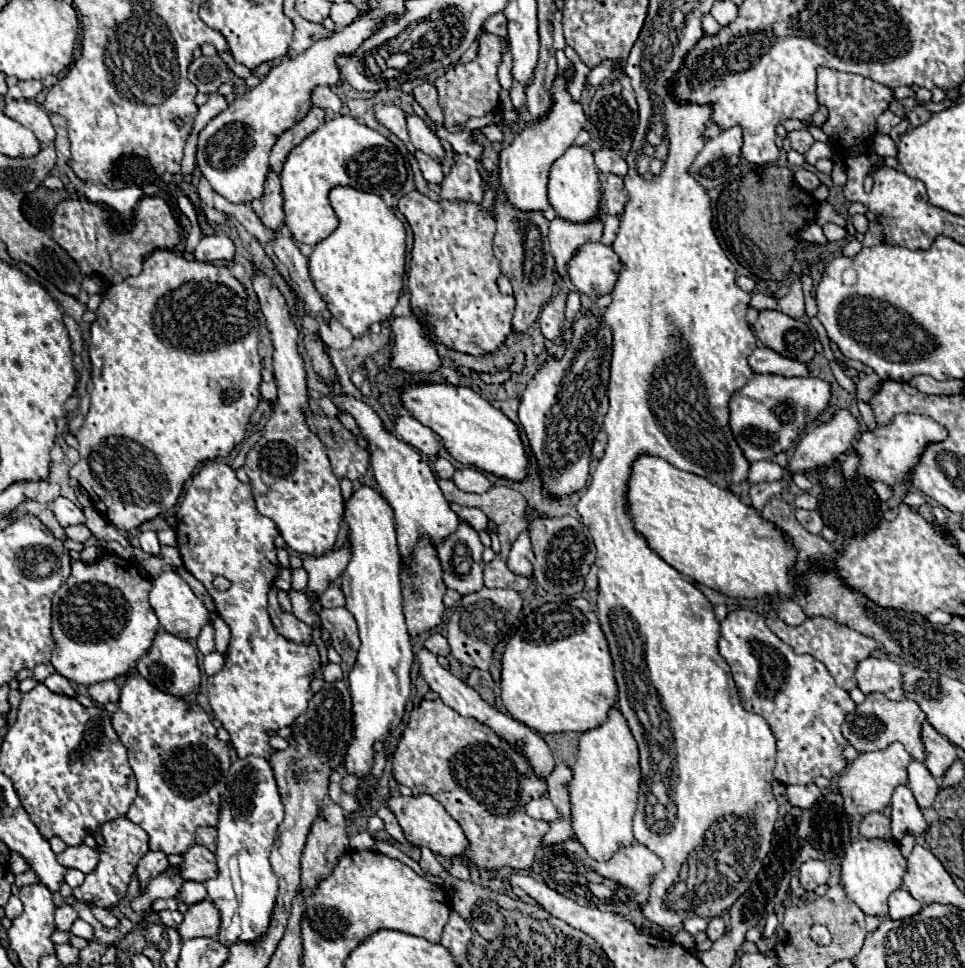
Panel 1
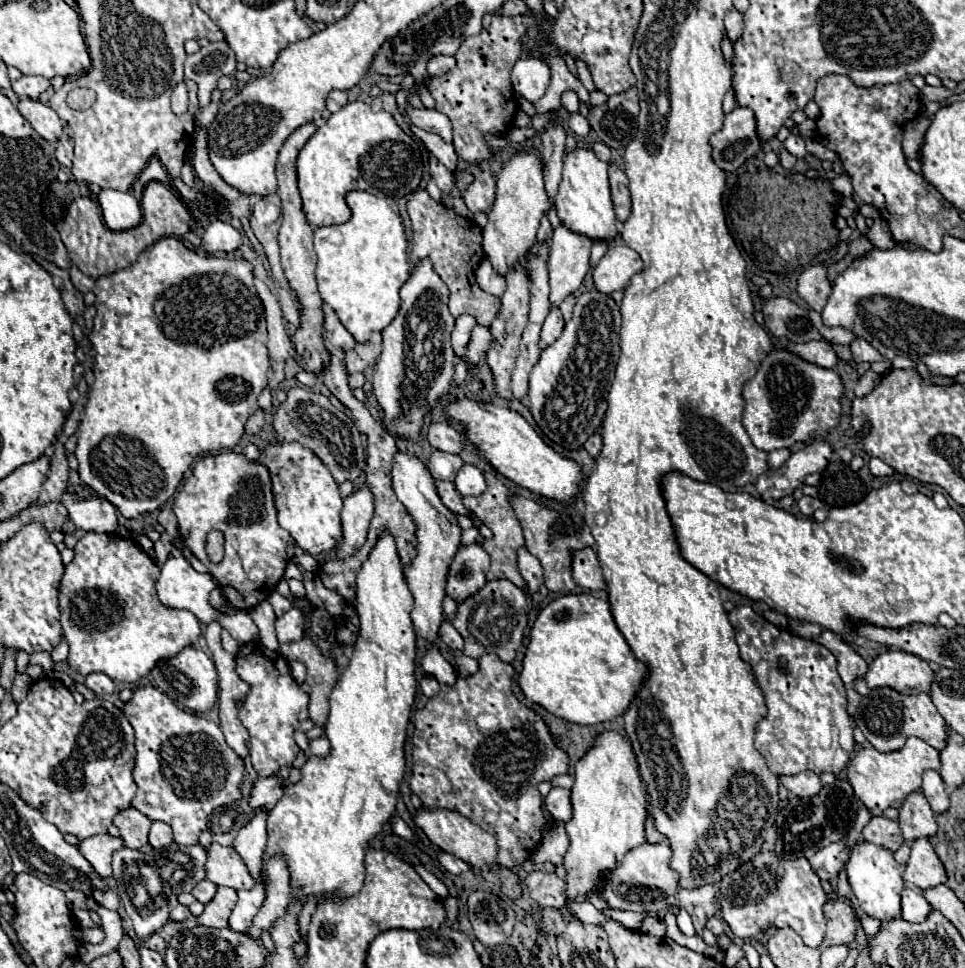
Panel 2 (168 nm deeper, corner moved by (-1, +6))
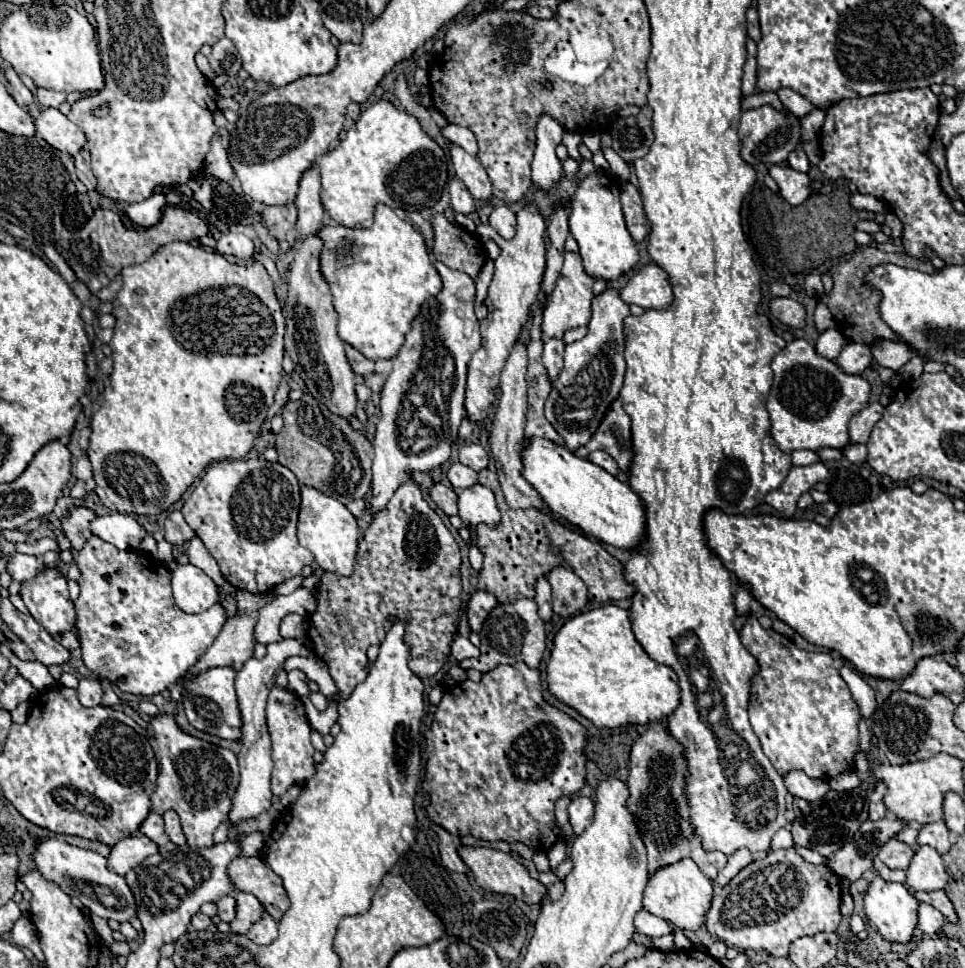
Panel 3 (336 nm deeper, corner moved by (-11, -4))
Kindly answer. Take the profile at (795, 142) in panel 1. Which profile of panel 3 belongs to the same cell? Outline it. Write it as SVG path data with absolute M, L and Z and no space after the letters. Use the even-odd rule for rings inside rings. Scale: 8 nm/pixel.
M797 147L795 151L789 153L787 163L789 163L789 167L795 169L795 171L803 171L803 173L809 171L809 161L807 161L807 155L805 155L805 151L803 151L801 147Z

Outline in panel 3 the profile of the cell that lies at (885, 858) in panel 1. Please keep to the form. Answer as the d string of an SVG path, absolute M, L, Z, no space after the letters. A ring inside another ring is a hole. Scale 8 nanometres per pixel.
M873 873L873 881L865 893L865 915L885 941L907 943L913 939L913 931L917 927L917 907L917 899L901 883L887 883L877 873Z

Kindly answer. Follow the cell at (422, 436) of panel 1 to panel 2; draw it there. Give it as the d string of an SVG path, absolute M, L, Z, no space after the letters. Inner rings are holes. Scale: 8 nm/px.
M431 423L427 429L427 441L437 451L459 453L463 435L457 433L449 423Z

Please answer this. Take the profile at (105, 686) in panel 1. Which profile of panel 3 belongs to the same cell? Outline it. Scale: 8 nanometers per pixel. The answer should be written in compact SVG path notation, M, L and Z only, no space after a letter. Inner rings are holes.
M79 679L77 693L79 693L79 701L85 707L99 705L101 703L101 697L103 697L103 689L101 689L99 681L93 681L93 679Z

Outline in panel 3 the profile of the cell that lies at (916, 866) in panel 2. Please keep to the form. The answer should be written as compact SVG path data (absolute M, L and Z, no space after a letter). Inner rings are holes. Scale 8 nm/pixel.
M921 845L907 869L907 883L915 891L935 891L947 885L947 873L941 855L933 847Z

